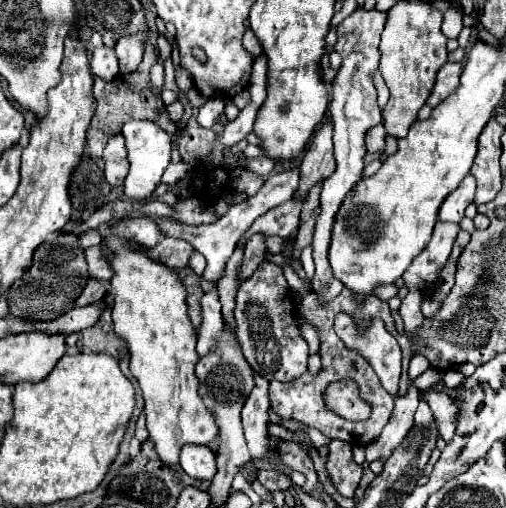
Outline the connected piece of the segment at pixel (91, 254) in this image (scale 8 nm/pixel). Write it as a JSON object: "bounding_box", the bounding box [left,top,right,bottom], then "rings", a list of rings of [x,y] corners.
{"bounding_box":[86,244,112,282],"rings":[[[102,244],[86,250],[86,262],[88,262],[88,270],[90,270],[92,278],[106,280],[106,282],[112,278],[108,258],[106,258],[106,254],[102,254]]]}

